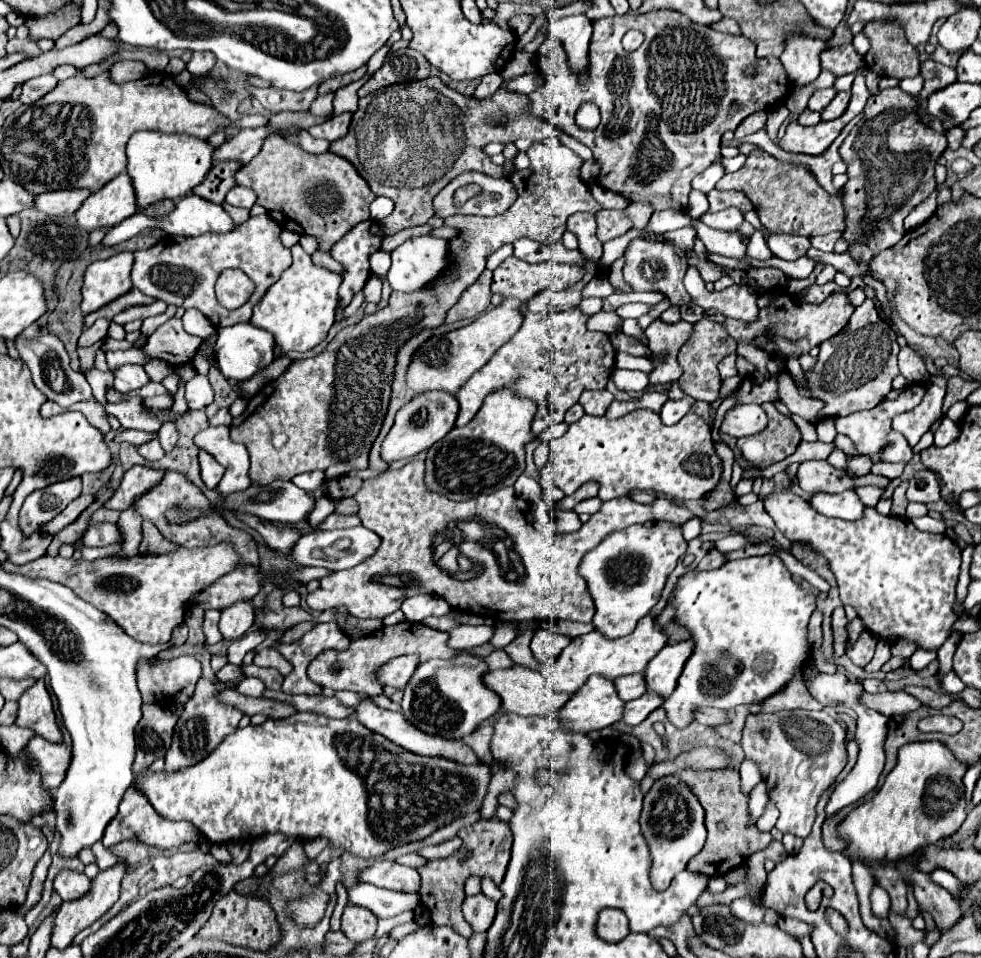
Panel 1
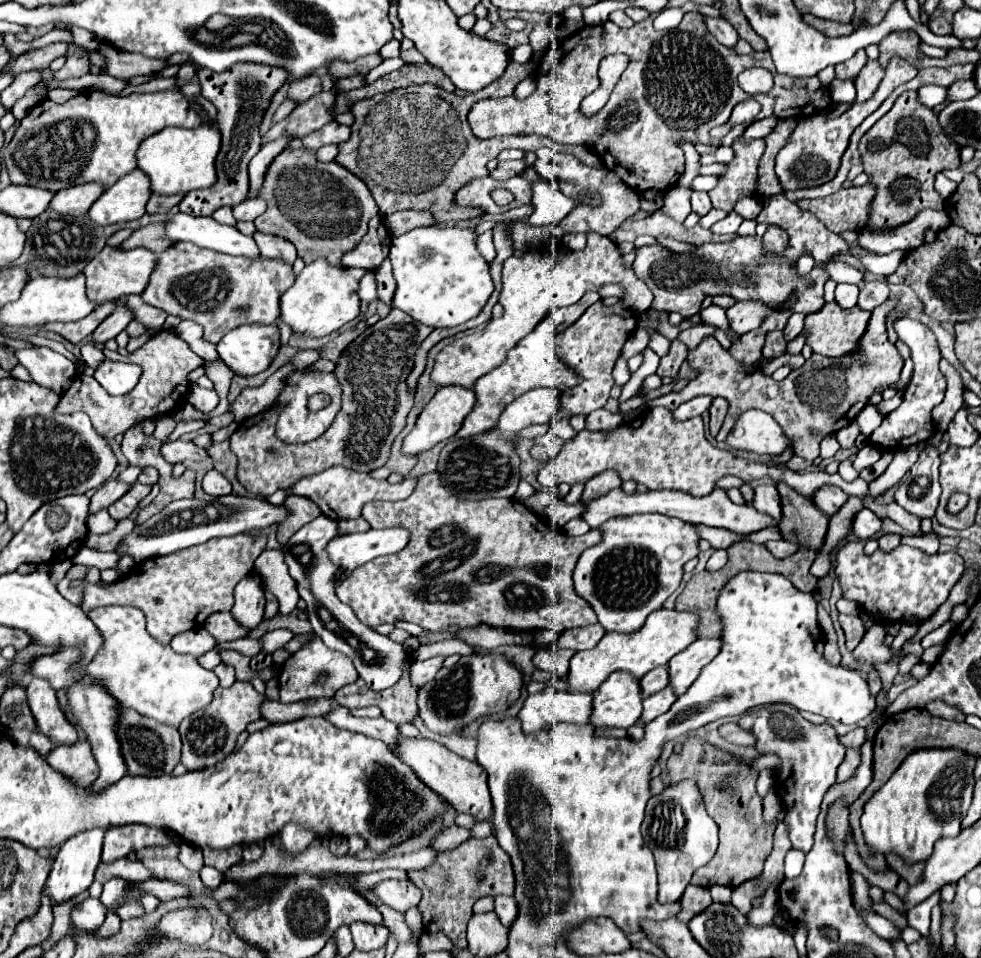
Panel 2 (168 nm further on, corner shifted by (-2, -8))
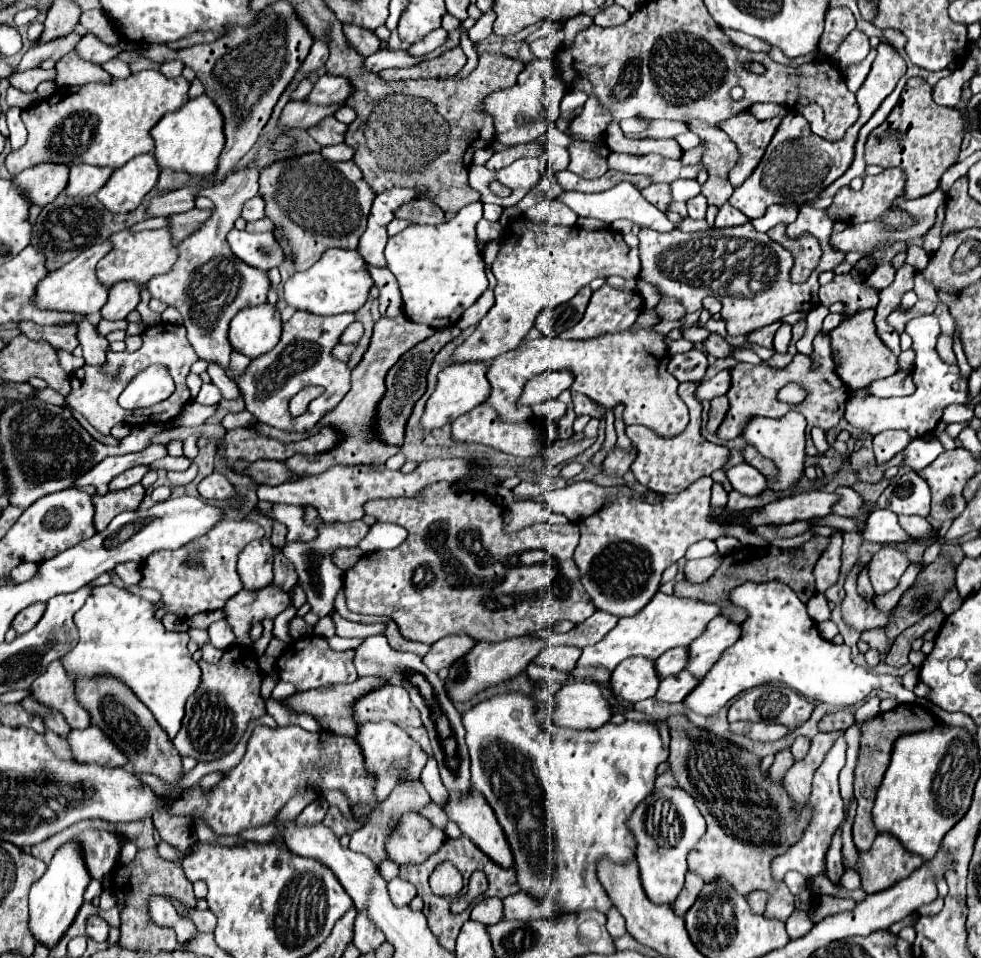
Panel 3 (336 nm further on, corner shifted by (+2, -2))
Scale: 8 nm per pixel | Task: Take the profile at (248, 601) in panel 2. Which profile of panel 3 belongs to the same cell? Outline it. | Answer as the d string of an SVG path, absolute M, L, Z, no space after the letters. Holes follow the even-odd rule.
M267 538L247 544L239 554L239 564L237 564L243 590L267 588L273 580L271 564L273 564L273 554L271 554L271 542Z

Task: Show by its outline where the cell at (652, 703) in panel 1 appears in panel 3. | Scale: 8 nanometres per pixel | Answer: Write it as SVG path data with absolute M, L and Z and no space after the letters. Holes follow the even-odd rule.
M685 670L675 676L667 676L661 680L655 698L661 702L681 702L697 686L697 682L699 682L699 678L693 678Z

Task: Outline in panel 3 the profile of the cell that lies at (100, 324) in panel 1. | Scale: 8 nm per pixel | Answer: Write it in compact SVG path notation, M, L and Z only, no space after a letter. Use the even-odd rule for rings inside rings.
M119 282L109 288L107 304L101 308L101 318L105 320L125 320L129 312L139 304L139 290L143 286L135 286L135 282Z

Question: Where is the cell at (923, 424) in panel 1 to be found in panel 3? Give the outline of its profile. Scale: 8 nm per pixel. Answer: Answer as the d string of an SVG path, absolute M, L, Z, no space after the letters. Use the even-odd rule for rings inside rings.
M835 532L829 538L829 546L819 556L819 562L813 568L815 574L815 588L817 592L825 592L829 586L833 586L839 578L839 566L841 566L841 542L843 532Z

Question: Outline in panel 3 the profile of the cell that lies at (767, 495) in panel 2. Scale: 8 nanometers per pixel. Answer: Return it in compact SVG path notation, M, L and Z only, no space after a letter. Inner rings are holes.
M739 464L735 468L729 468L727 478L737 492L747 496L759 496L767 486L767 478L749 464Z

